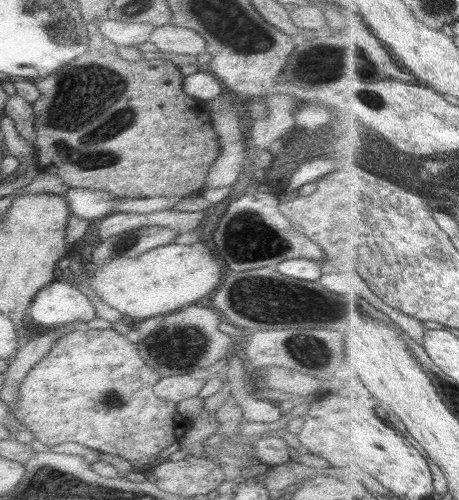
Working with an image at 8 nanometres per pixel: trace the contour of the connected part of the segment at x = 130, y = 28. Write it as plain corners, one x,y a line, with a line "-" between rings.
106,18
99,22
99,32
115,42
117,46
133,47
149,41
151,33
157,28
151,24
129,23

